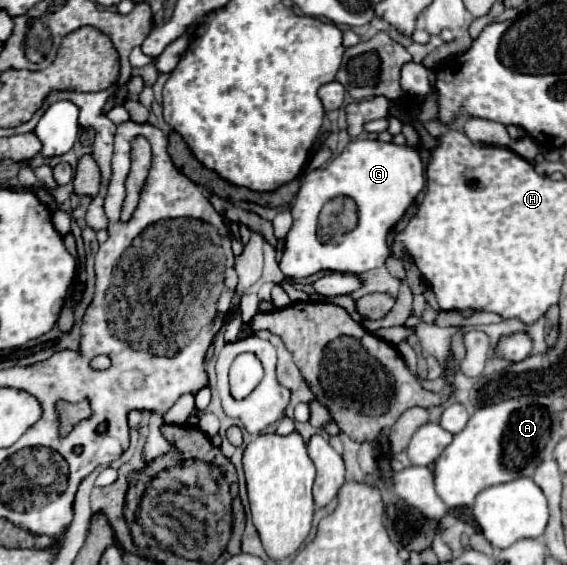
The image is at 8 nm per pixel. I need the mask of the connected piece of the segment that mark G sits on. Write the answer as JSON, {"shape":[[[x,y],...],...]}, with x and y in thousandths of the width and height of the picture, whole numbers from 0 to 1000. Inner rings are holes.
{"shape":[[[711,221],[711,239],[718,242],[714,260],[658,246],[623,246],[605,271],[580,285],[570,299],[538,306],[531,335],[513,366],[517,402],[506,412],[503,444],[492,462],[496,480],[510,494],[549,490],[563,480],[640,483],[679,469],[679,458],[686,455],[683,409],[711,384],[750,327],[746,288],[735,271],[739,242],[725,221]],[[594,345],[626,352],[637,381],[630,402],[608,419],[608,427],[605,412],[594,412],[584,423],[563,419],[566,366]]]}

